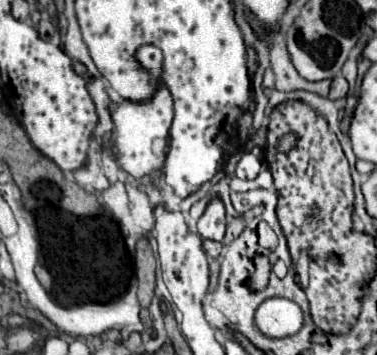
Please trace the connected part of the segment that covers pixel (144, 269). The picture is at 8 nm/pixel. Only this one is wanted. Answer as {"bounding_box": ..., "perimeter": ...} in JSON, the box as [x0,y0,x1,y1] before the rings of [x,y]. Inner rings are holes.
{"bounding_box":[135,238,157,308],"perimeter":[[[141,238],[137,242],[135,268],[137,268],[137,278],[139,278],[139,302],[143,308],[147,308],[153,298],[155,270],[157,270],[157,260],[155,260],[155,254],[153,254],[147,238]]]}

